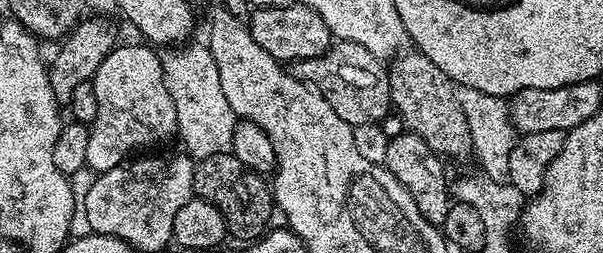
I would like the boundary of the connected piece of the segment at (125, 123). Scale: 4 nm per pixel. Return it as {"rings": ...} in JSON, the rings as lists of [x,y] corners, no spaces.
{"rings":[[[140,46],[114,47],[91,80],[99,113],[89,127],[85,165],[96,173],[120,167],[130,157],[144,152],[144,147],[153,147],[178,134],[177,111],[164,83],[161,56],[152,46]]]}

